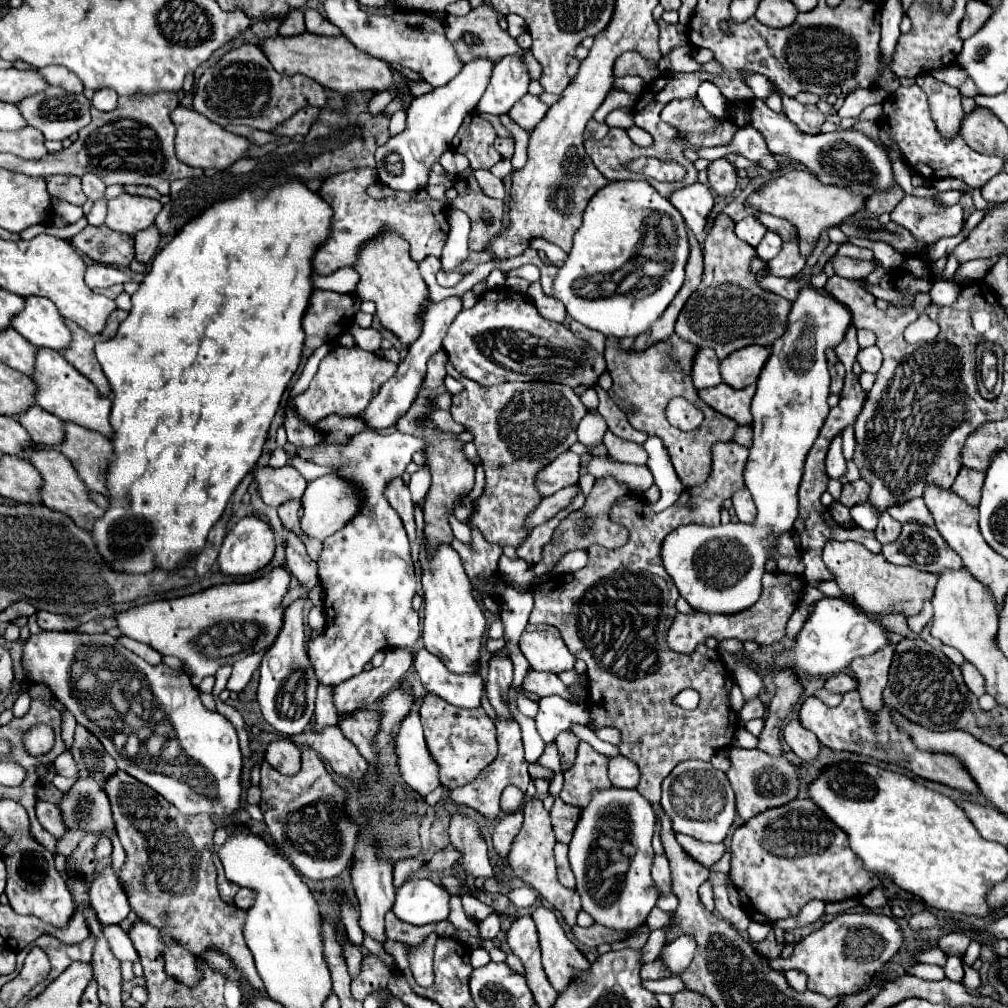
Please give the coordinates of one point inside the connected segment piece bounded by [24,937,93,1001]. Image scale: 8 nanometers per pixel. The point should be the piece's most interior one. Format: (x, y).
(61, 956)

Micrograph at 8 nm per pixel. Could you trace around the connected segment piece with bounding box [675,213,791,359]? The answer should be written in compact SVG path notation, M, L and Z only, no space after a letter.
M717 215L703 247L703 281L689 297L675 323L675 333L681 339L697 347L711 347L719 359L725 359L733 351L749 345L763 345L771 349L773 343L785 333L787 315L791 311L791 301L765 291L759 285L757 275L749 271L751 259L757 257L757 251L741 241L733 227L735 223L727 215Z

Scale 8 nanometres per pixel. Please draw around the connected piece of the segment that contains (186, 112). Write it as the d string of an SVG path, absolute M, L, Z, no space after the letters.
M177 107L171 111L171 121L177 127L177 159L181 159L185 165L191 167L199 167L199 169L227 169L231 167L235 161L245 157L245 151L251 147L251 143L243 137L237 137L229 131L225 131L223 127L219 127L217 123L209 121L207 117L201 117L197 111L193 109L185 109L185 107Z

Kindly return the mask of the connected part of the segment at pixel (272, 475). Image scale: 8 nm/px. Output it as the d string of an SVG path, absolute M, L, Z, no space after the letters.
M285 465L281 469L257 467L255 469L255 481L259 485L261 499L275 509L279 505L291 501L291 499L301 501L303 491L307 487L305 477L301 477L299 471L291 465Z

